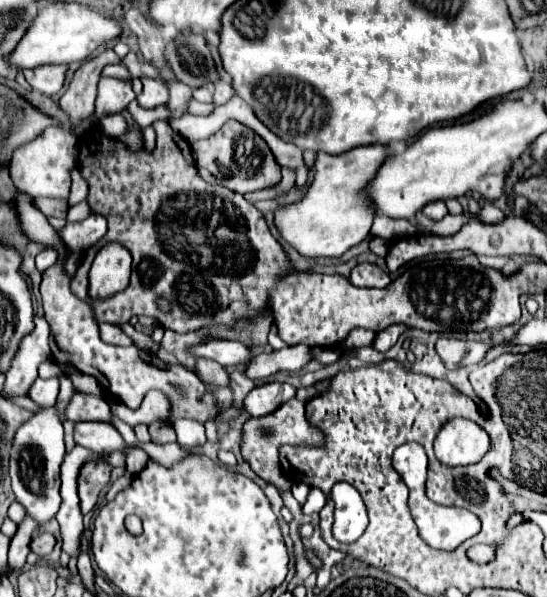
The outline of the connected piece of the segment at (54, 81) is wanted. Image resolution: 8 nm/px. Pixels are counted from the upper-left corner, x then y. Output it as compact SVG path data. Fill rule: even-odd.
M41 65L35 69L25 69L25 79L33 89L45 95L55 95L63 87L67 71L69 65Z

